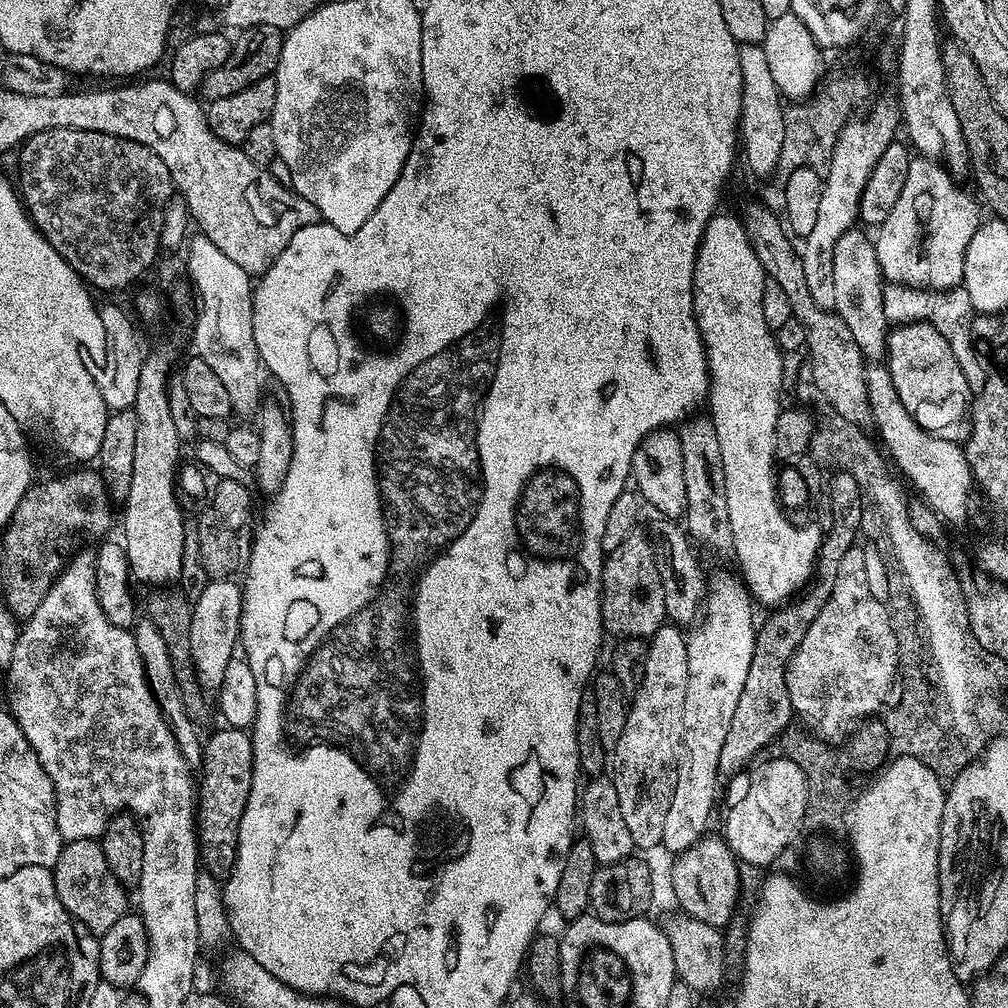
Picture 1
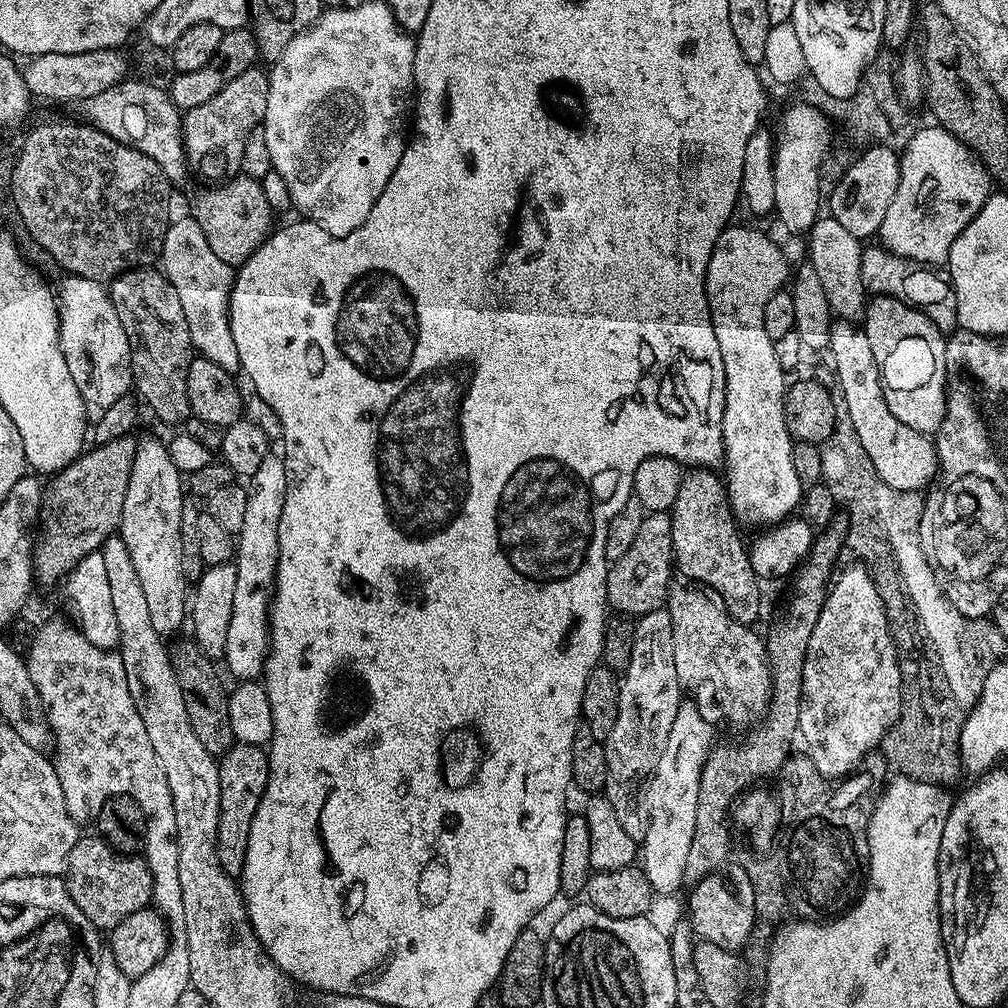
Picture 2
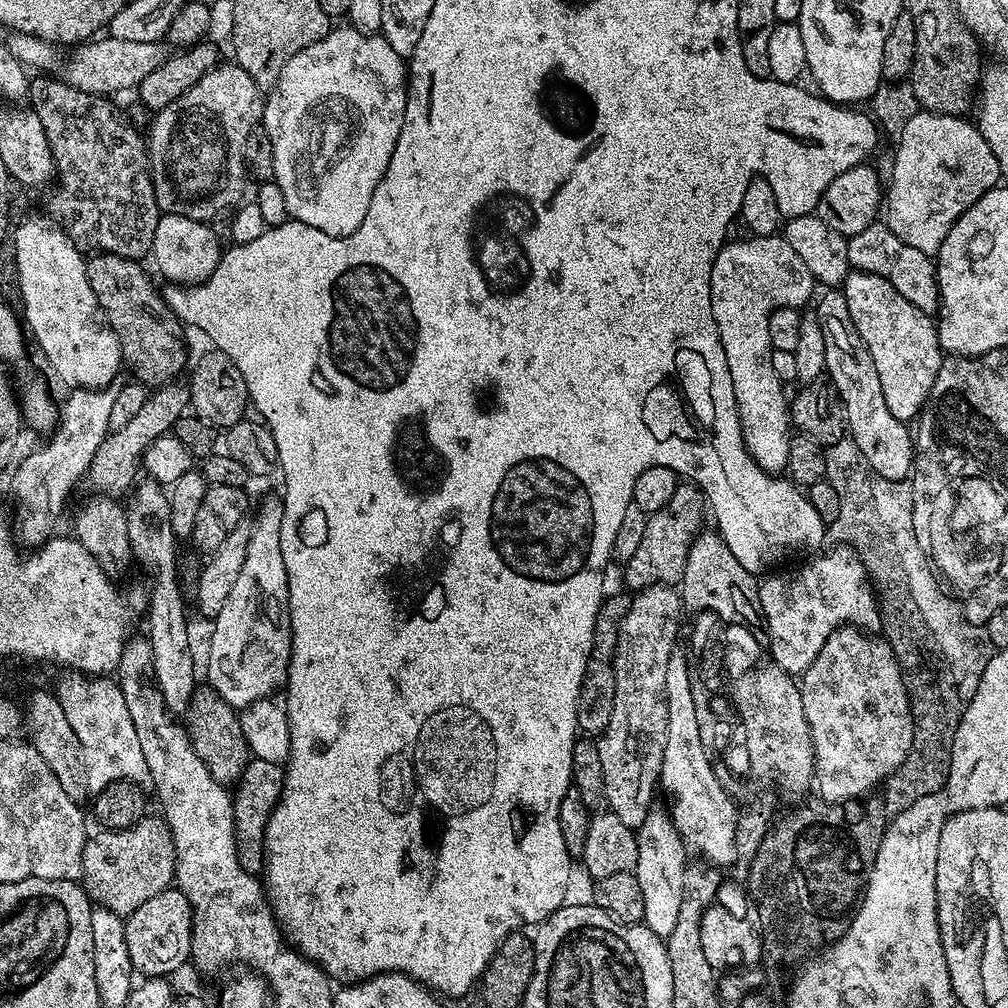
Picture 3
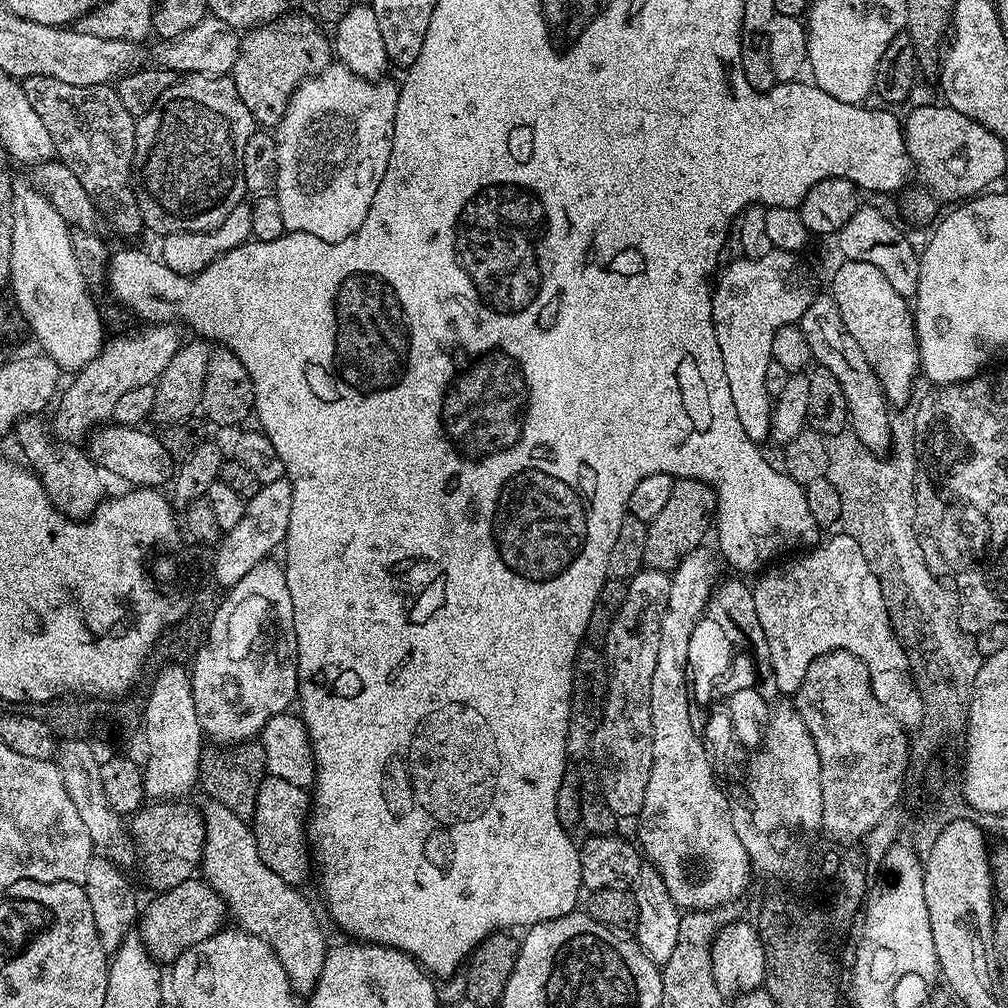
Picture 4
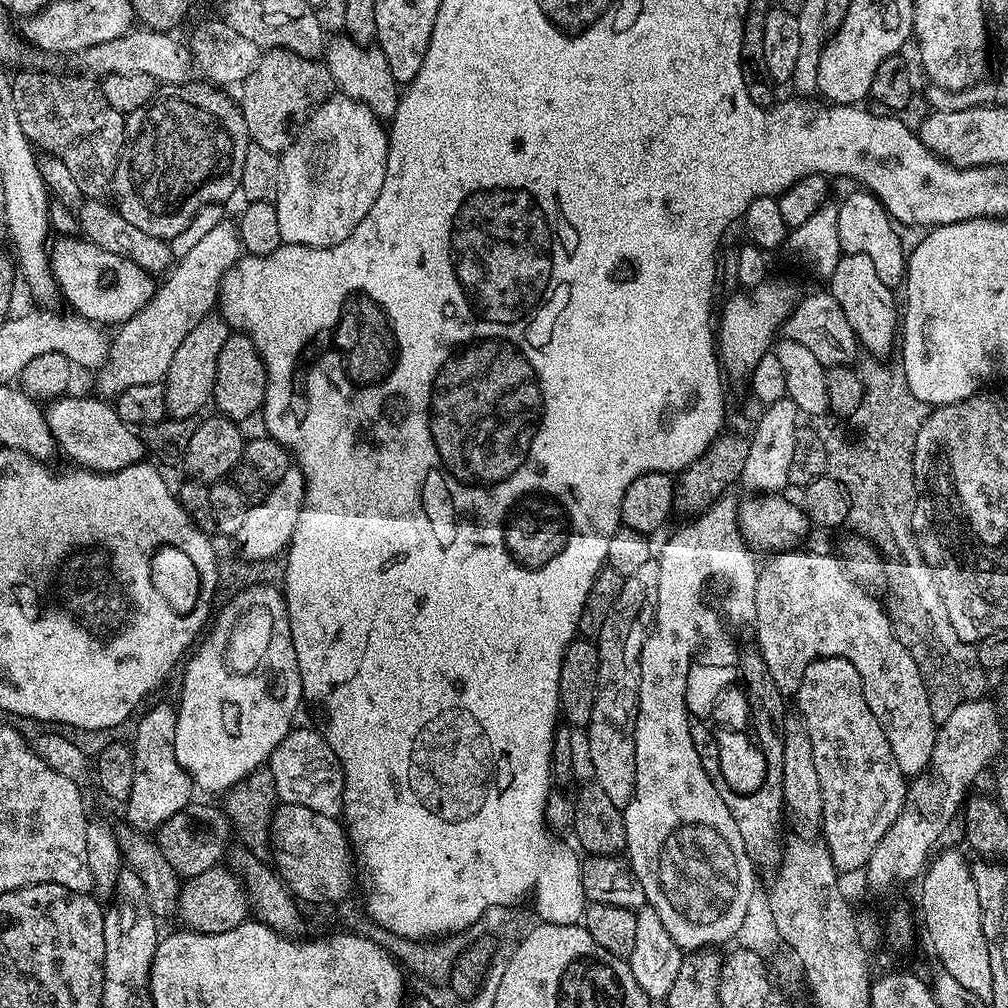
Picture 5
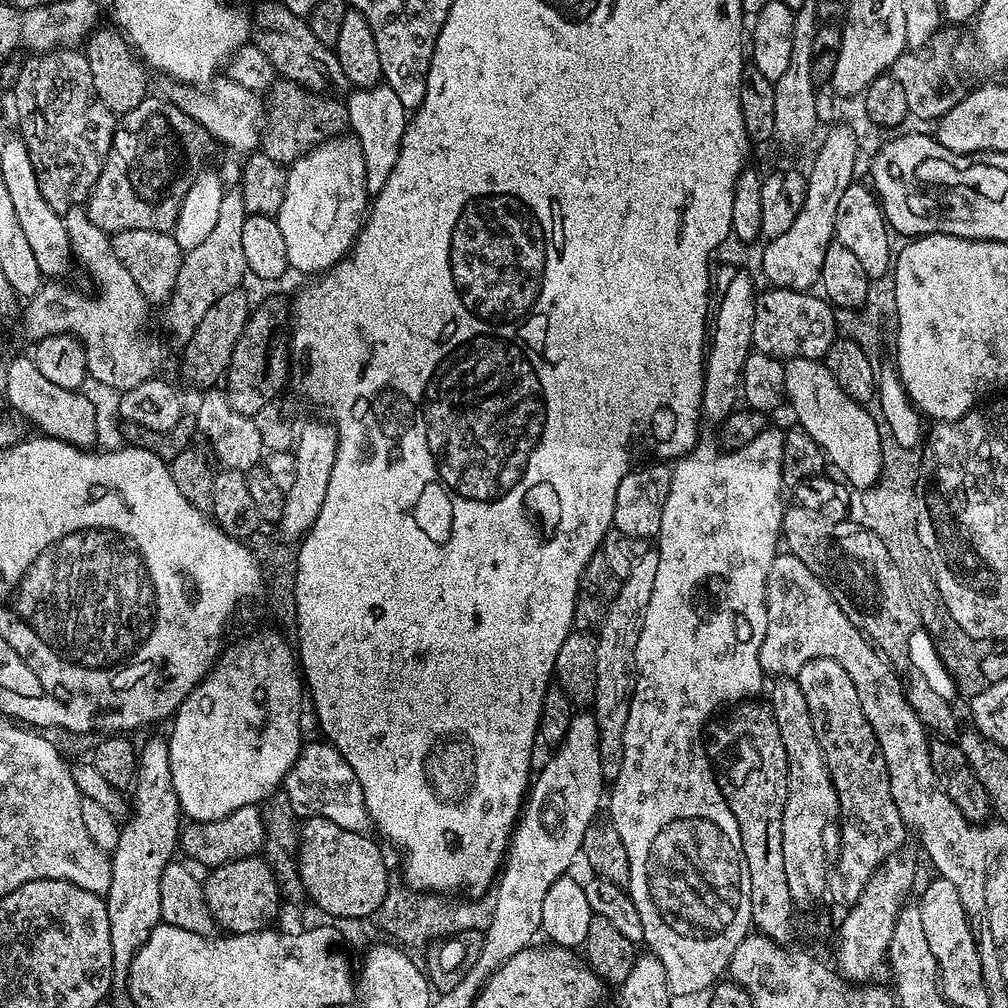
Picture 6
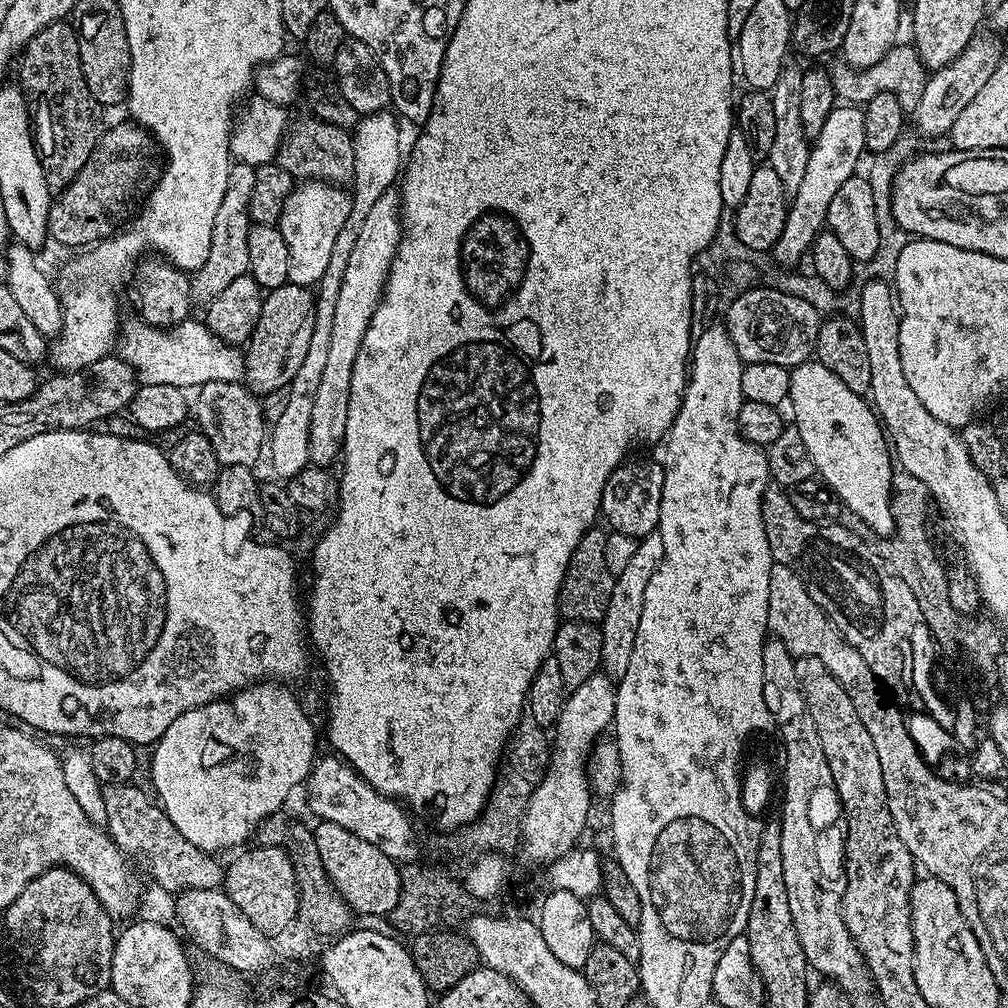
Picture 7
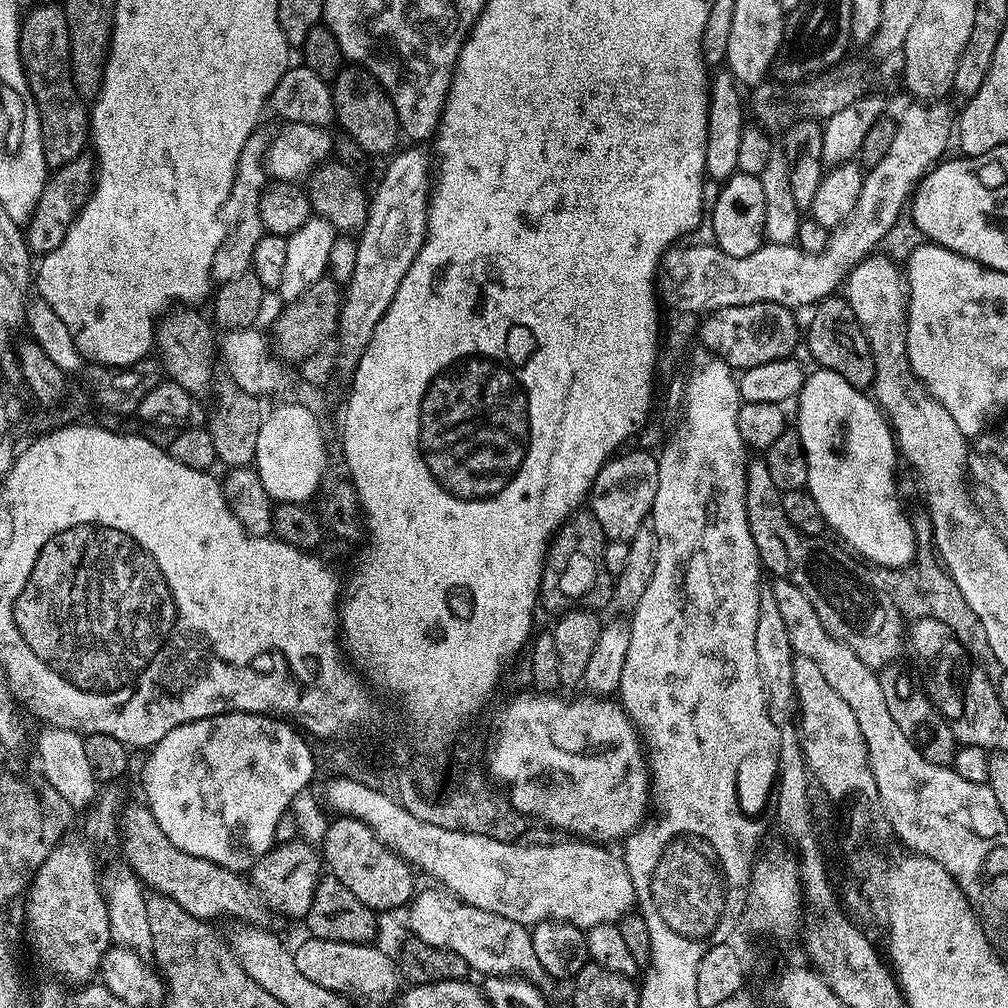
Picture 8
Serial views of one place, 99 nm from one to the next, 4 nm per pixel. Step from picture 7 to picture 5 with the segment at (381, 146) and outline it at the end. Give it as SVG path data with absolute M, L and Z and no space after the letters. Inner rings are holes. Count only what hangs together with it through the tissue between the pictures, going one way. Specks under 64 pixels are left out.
M346 34L335 35L325 47L324 64L343 95L366 105L378 118L391 119L397 110L400 86L393 77L384 52L378 46L355 44Z

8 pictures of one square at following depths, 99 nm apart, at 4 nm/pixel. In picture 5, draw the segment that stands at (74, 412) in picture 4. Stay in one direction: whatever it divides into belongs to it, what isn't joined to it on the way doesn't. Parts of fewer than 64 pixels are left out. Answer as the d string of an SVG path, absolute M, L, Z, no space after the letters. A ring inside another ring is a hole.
M228 218L221 220L220 224L214 226L214 230L209 230L198 243L183 249L184 257L181 260L179 257L171 271L159 281L156 293L150 298L147 306L138 310L138 314L134 314L134 318L130 318L125 324L119 325L115 329L116 337L114 335L111 337L108 358L98 369L100 377L97 378L96 384L100 387L98 392L101 397L115 398L122 394L122 390L130 390L130 386L161 383L170 370L170 361L174 359L178 346L182 346L186 334L190 334L190 330L194 330L194 326L198 326L198 322L202 322L202 318L217 307L220 280L240 261L242 255L237 225L233 221L231 224L230 220Z

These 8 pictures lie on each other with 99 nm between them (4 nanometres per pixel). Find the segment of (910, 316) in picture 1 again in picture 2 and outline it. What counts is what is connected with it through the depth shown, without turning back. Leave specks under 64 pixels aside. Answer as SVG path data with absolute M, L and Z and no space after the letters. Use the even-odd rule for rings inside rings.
M883 246L875 247L865 247L862 254L862 282L865 293L872 296L892 296L929 316L940 327L941 332L951 334L957 331L956 291L947 275L935 267L902 258Z

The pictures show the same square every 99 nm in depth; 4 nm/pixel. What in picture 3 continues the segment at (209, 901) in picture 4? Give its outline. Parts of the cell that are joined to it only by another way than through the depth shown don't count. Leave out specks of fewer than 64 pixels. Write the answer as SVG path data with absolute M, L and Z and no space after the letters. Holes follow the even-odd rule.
M173 886L162 894L154 894L134 914L124 920L126 951L130 954L133 973L144 978L168 978L185 963L192 954L192 907L179 888Z

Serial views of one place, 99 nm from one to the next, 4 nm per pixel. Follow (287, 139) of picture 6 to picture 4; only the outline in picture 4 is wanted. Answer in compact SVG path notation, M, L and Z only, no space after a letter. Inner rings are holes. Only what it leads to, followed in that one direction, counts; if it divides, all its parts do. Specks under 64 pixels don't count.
M285 14L251 29L241 39L238 58L230 73L234 86L238 90L238 98L246 102L246 108L250 110L250 114L260 126L279 124L280 119L286 114L288 99L294 94L296 87L308 77L317 76L334 62L333 41L327 35L324 37L320 33L321 25L311 15L308 15L309 17L292 15Z

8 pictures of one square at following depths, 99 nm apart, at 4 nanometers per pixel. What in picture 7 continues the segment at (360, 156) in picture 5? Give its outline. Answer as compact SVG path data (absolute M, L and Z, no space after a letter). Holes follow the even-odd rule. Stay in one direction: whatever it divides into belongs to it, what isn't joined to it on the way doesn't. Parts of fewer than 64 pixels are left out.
M304 182L293 190L285 202L278 223L289 251L287 283L315 286L329 265L330 250L350 214L351 199L343 187L323 182Z

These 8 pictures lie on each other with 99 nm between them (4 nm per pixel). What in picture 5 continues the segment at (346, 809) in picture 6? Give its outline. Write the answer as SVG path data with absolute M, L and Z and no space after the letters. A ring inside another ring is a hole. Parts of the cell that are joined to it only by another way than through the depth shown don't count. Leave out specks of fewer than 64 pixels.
M293 727L272 752L266 767L274 774L276 798L280 804L306 806L318 814L339 817L344 811L344 771L323 735L312 728Z

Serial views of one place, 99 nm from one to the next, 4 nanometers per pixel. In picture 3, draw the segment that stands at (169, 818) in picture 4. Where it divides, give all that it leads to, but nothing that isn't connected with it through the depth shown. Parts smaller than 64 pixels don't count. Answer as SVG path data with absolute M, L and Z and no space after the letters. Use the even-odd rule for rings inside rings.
M146 814L129 828L106 828L89 835L82 850L82 887L93 905L126 918L154 894L173 887L176 851L168 823L159 815Z

